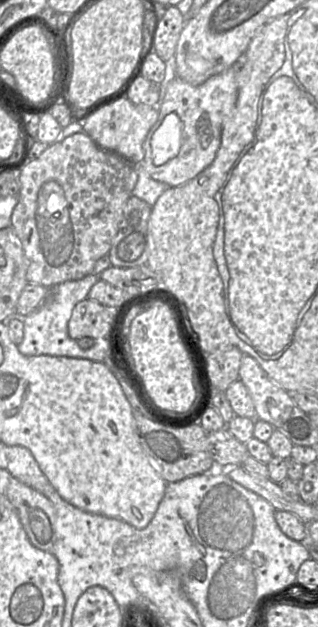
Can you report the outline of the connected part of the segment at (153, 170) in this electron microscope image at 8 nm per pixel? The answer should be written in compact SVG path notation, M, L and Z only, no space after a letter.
M239 63L233 65L232 67L228 68L224 72L214 75L210 77L208 80L206 80L203 84L194 86L191 85L184 80L180 79L177 76L171 76L167 80L167 82L162 86L162 97L161 101L159 103L158 107L158 120L157 122L152 126L152 128L149 130L146 139L143 144L143 150L144 150L144 158L140 165L134 165L134 166L141 166L148 175L159 182L167 184L169 187L176 187L180 186L194 177L196 177L199 173L201 173L205 168L207 168L214 160L216 153L219 149L220 142L221 142L221 135L222 135L222 128L225 124L225 122L230 118L232 115L232 112L234 110L236 101L237 101L237 74L239 70Z

